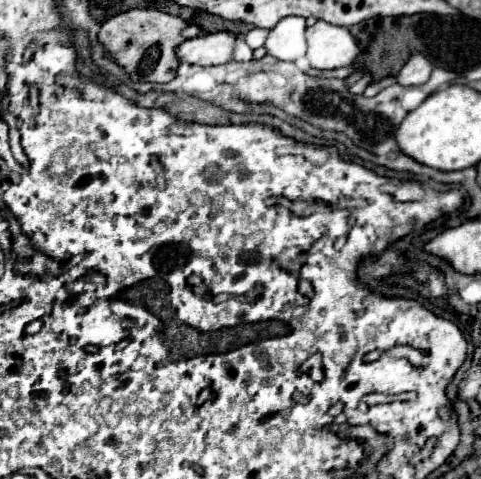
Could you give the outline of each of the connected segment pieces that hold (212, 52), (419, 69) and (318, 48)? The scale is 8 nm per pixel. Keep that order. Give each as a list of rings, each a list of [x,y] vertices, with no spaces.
[[[216,32],[204,34],[200,38],[184,40],[176,46],[176,56],[180,62],[198,64],[198,66],[216,66],[224,64],[232,58],[232,46],[236,36],[230,32]]]
[[[412,54],[402,72],[398,74],[396,82],[400,86],[422,86],[430,78],[432,68],[434,66],[424,58],[424,54]]]
[[[318,20],[314,26],[306,28],[306,60],[312,68],[332,70],[340,66],[350,66],[358,56],[358,42],[352,38],[348,28],[334,26]]]

